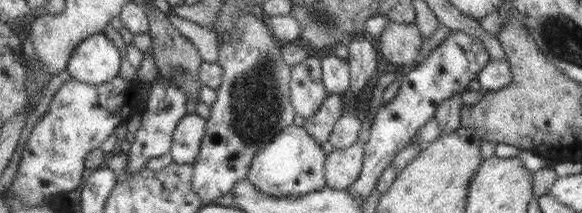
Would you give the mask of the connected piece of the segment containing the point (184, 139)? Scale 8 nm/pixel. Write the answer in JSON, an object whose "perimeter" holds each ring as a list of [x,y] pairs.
{"perimeter":[[[197,113],[188,114],[179,123],[170,153],[173,161],[194,165],[201,153],[203,137],[208,129],[208,120]]]}

